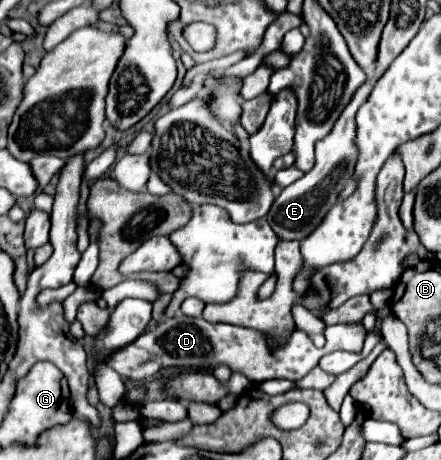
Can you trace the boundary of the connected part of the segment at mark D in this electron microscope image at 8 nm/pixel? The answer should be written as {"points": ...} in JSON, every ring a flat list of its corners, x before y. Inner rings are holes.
{"points":[[182,314,182,316,170,318,158,324,154,330,144,332,138,340,128,344,126,348,114,352,108,358,108,366,112,366,120,376,130,378,130,380,144,380,162,368,212,372,218,364,226,364,232,372,240,372,248,376,250,382,256,382,256,384,270,380,270,378,298,380,306,372,310,372,310,368,314,368,322,356,334,350,346,350,346,352,360,354,364,338,366,338,366,328,360,322,334,324,324,330,324,336,326,336,326,346,316,348,314,344,310,344,304,332,294,330,286,346,282,346,278,352,270,352,262,334,252,328,240,328,232,324,212,324,204,318,188,318]]}

